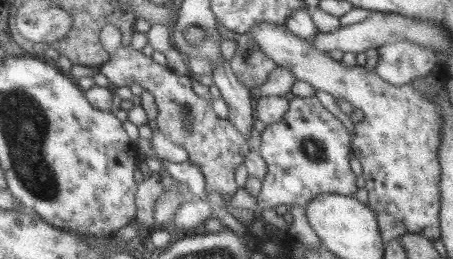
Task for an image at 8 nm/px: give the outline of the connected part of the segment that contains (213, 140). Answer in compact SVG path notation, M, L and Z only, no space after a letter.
M112 23L102 27L99 42L102 49L108 53L108 60L99 67L99 73L108 79L113 88L137 84L148 91L154 97L157 108L156 131L188 153L187 161L198 166L202 173L205 192L210 193L214 190L220 195L234 194L237 186L233 174L249 152L248 144L239 130L234 128L228 119L218 117L212 111L211 104L192 91L187 76L174 74L172 70L157 65L152 58L145 57L138 50L132 50L130 46L122 46L120 31Z

